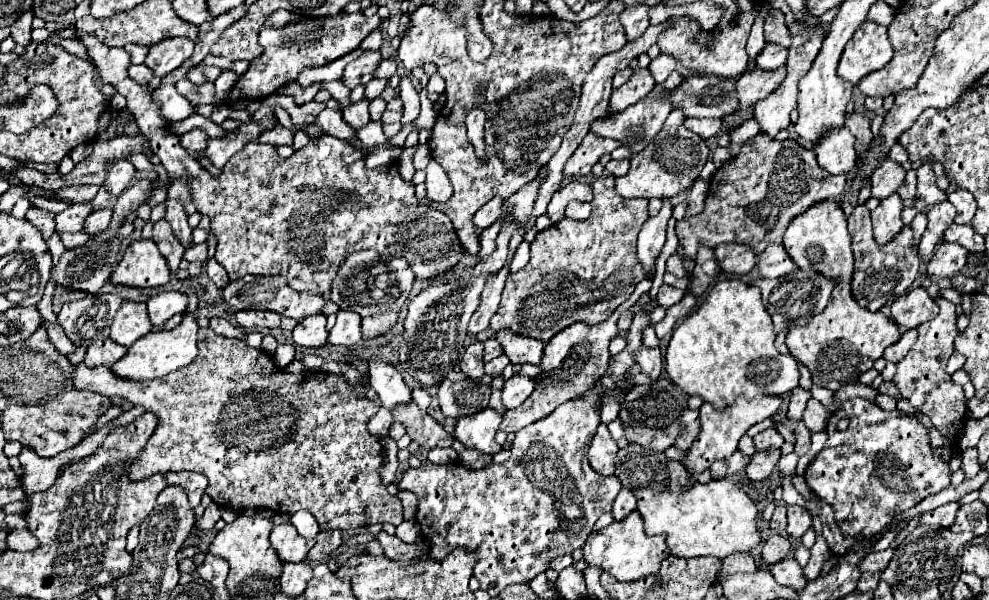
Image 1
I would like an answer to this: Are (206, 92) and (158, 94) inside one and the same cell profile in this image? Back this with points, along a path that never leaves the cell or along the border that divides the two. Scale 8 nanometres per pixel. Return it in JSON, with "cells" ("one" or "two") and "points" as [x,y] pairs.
{"cells":"two","points":[[175,85],[175,88],[178,90],[178,93],[181,94],[181,96],[187,98],[187,100],[194,107]]}

